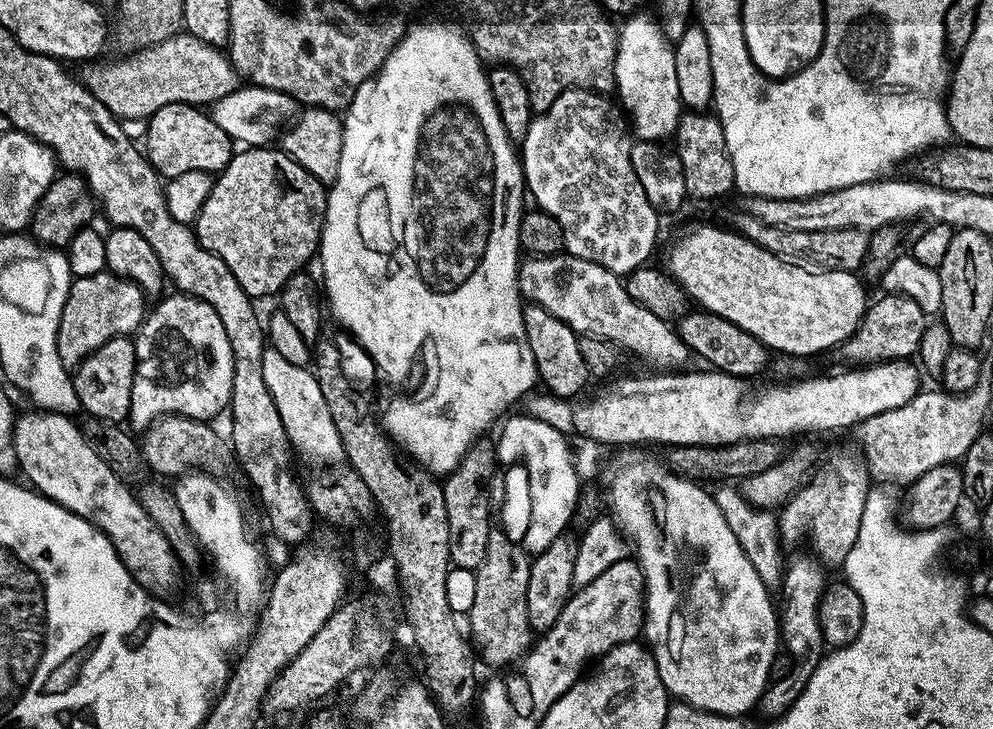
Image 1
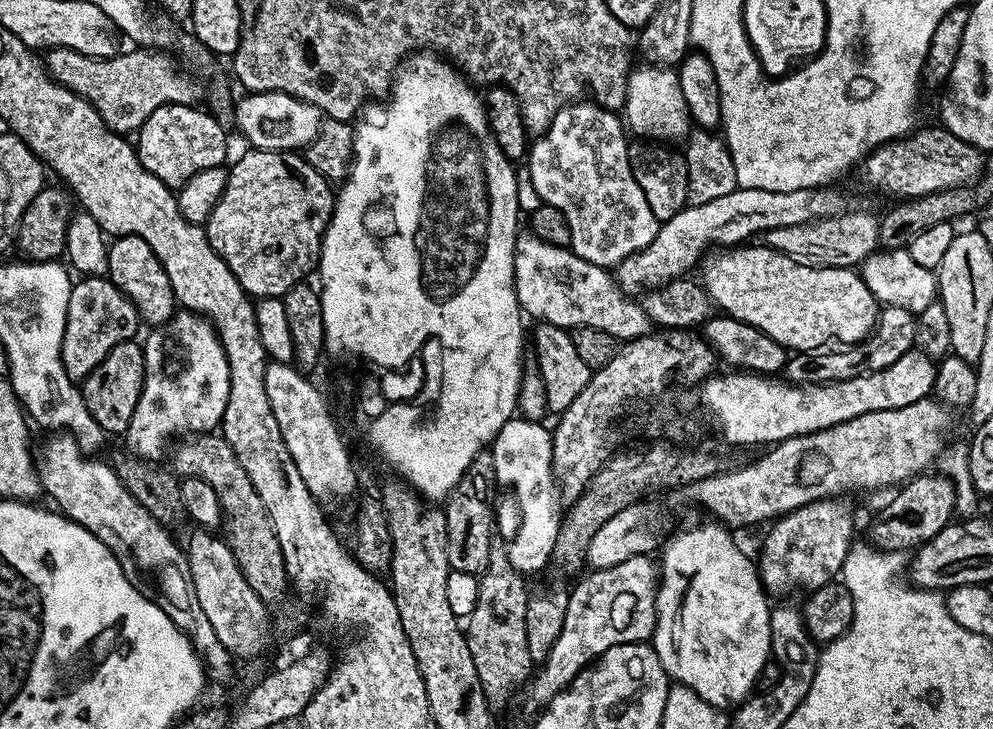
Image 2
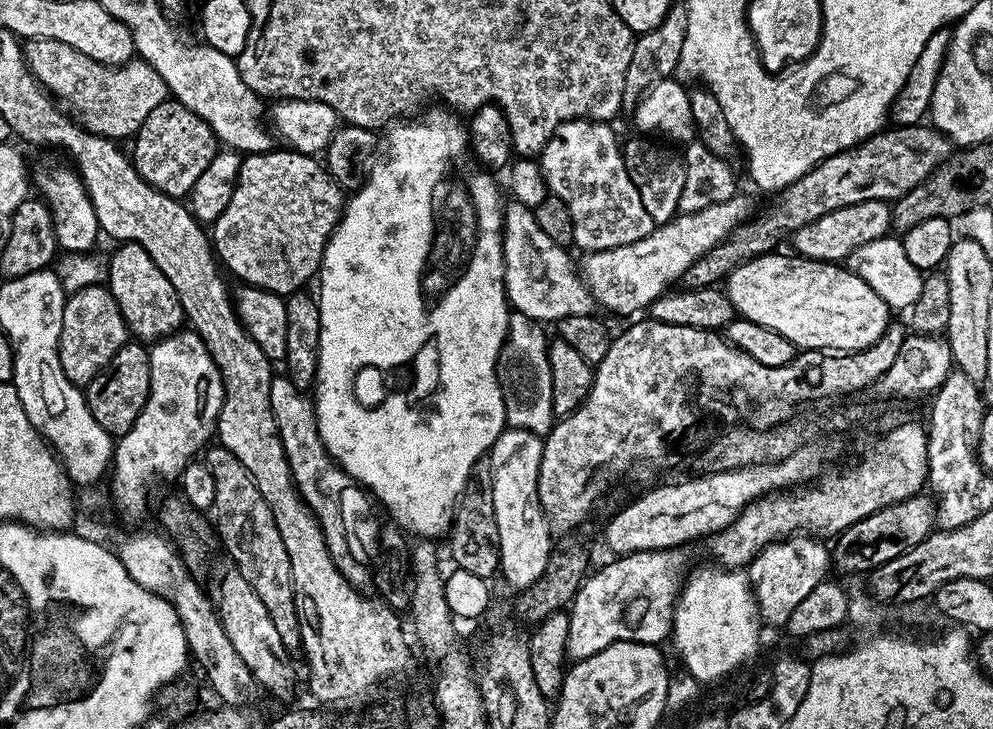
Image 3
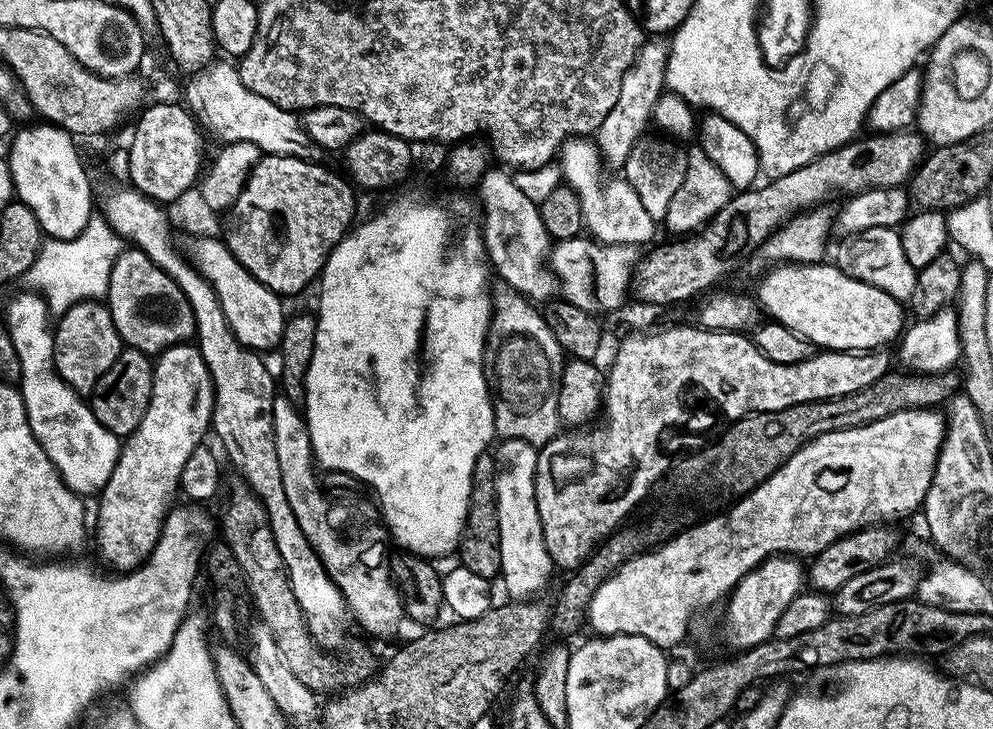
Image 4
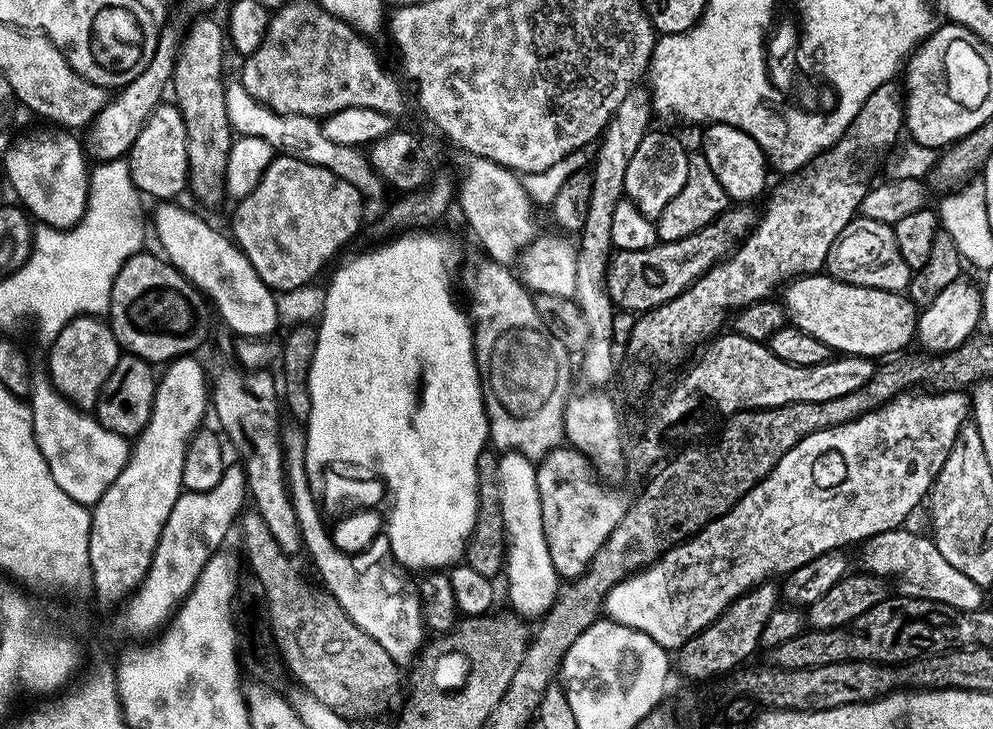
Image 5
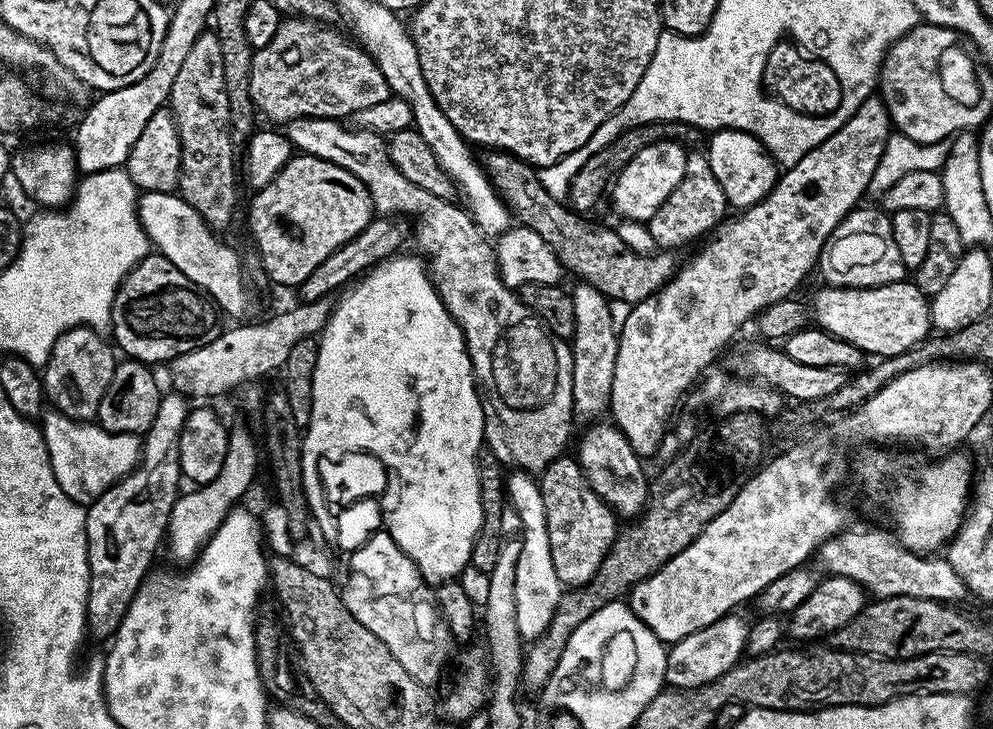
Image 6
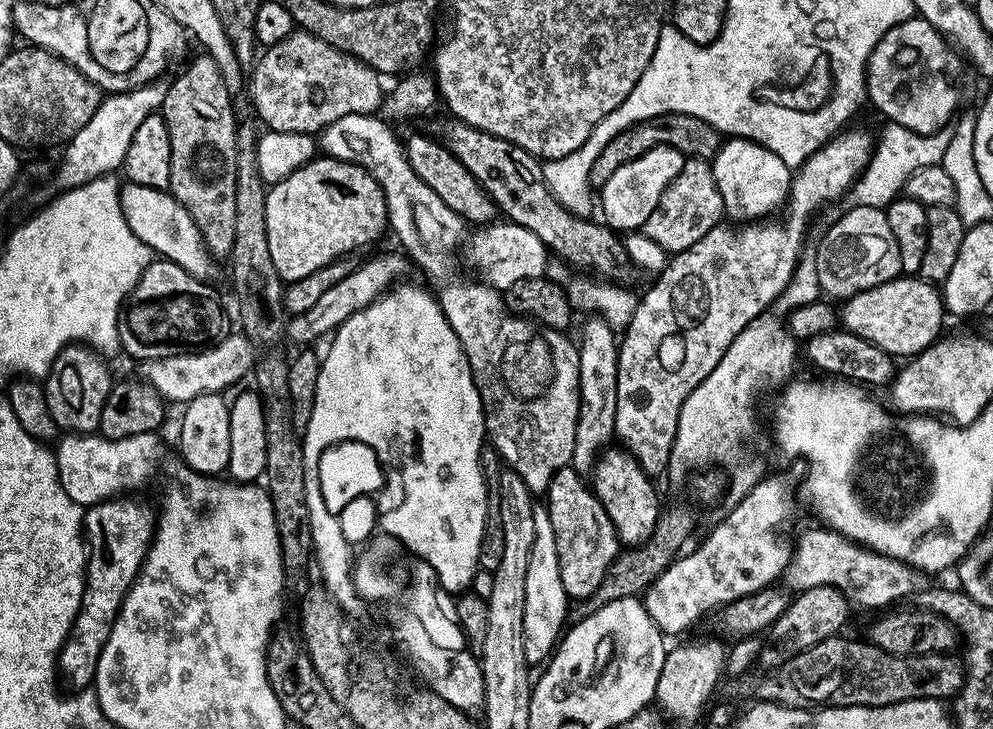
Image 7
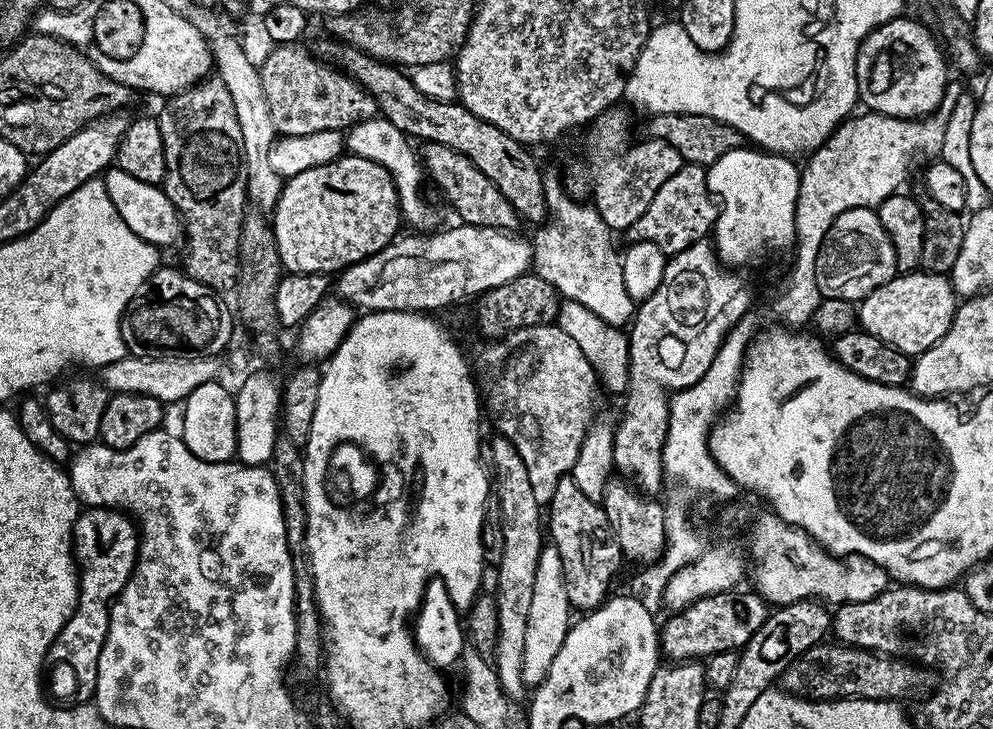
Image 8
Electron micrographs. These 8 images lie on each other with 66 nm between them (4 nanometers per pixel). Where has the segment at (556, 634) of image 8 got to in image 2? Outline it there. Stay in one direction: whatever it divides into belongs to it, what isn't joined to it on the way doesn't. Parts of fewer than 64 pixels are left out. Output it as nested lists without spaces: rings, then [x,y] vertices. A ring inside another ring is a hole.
[[[510,419],[502,430],[498,430],[490,445],[496,483],[500,486],[509,484],[516,491],[516,504],[520,507],[520,525],[506,547],[510,562],[522,574],[540,572],[549,567],[562,517],[562,500],[556,478],[552,475],[552,432],[544,426],[534,420]]]

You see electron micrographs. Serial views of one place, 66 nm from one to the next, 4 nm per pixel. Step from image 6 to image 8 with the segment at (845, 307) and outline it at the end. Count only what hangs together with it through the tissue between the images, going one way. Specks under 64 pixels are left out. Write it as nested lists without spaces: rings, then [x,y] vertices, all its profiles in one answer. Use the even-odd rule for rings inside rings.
[[[923,270],[905,272],[859,301],[858,324],[874,338],[882,338],[882,342],[915,358],[930,350],[950,330],[957,307],[958,297],[947,275]]]

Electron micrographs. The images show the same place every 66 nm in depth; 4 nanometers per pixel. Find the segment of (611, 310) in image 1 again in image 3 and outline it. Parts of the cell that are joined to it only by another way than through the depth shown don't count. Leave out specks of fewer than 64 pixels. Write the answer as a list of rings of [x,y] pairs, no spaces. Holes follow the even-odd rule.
[[[515,202],[503,205],[504,209],[504,241],[502,242],[502,254],[504,255],[504,290],[508,294],[509,305],[521,312],[526,318],[537,322],[553,320],[559,322],[571,316],[591,316],[594,312],[592,293],[588,291],[588,285],[584,283],[577,265],[572,264],[568,257],[569,249],[563,244],[550,242],[550,237],[544,233],[542,226],[538,226],[536,214],[533,209]]]

